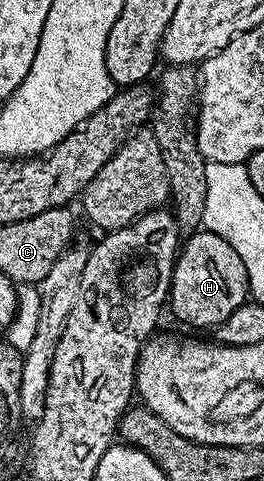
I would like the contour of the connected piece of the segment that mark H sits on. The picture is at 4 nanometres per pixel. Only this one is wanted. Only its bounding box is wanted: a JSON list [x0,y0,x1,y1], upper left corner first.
[169,229,248,329]

